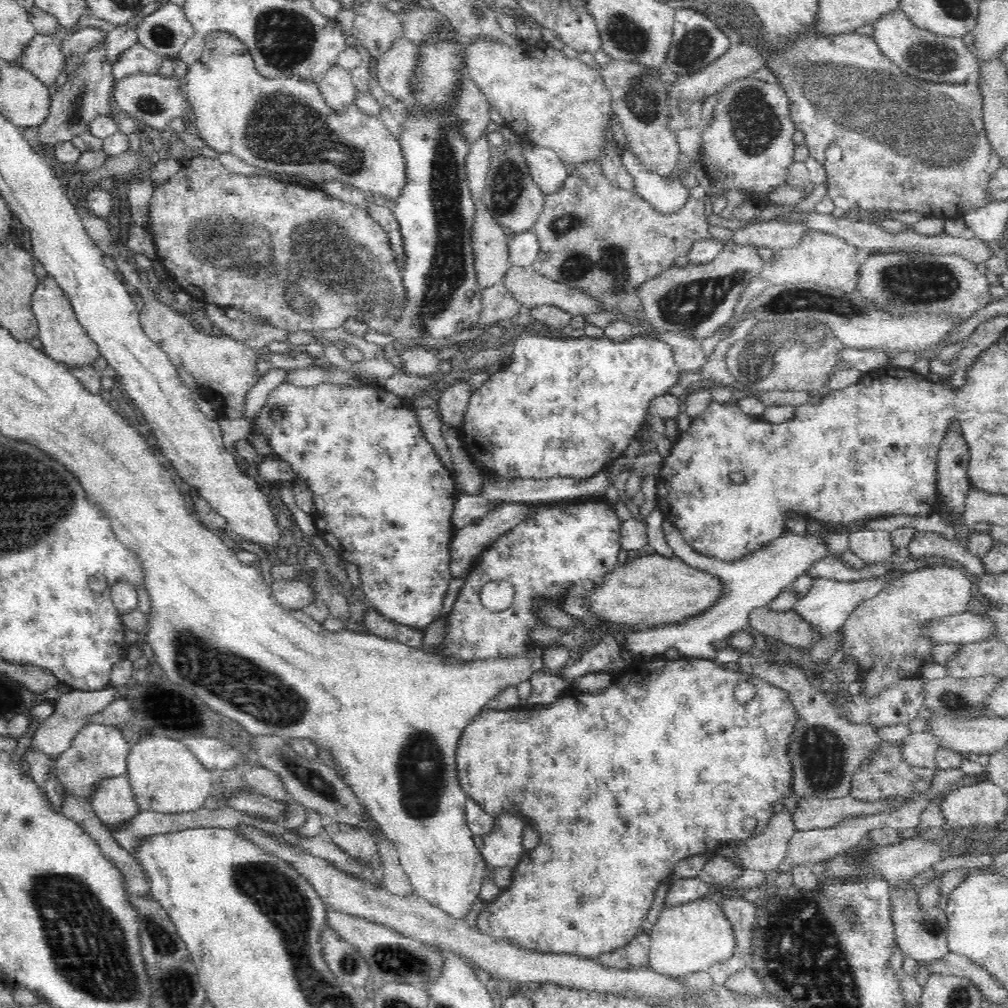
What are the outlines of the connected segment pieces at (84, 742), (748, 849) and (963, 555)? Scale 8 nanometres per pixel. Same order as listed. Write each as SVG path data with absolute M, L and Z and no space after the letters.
M90 723L82 727L71 742L70 748L56 758L58 780L63 784L67 794L82 796L88 799L94 791L94 784L98 780L110 779L112 776L126 776L128 744L122 731L115 726Z
M784 810L774 813L762 834L756 833L747 841L736 844L736 854L746 869L776 870L787 854L787 848L796 832L793 815Z
M915 532L914 538L907 547L910 560L947 557L963 565L963 570L980 578L986 575L983 560L973 556L969 550L960 547L954 541L947 540L937 533Z

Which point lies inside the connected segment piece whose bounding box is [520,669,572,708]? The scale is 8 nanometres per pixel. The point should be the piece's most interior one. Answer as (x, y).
(546, 688)

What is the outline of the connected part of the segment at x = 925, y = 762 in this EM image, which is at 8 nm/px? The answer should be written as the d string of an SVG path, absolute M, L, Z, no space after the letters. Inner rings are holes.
M912 733L902 740L902 755L905 761L918 768L936 770L936 755L940 748L938 739L932 733Z

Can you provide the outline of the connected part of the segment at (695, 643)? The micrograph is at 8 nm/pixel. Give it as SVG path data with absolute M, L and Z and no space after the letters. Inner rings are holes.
M665 518L663 532L667 543L673 548L676 558L698 571L706 572L725 584L725 592L707 611L698 616L690 617L684 624L668 624L658 628L641 629L638 633L630 634L625 638L625 648L629 648L635 660L655 658L664 655L664 652L675 646L681 656L690 658L704 658L712 660L720 650L718 644L733 636L735 632L747 630L750 613L755 608L769 607L786 585L798 577L803 576L814 562L823 560L827 556L826 545L816 536L798 536L798 534L783 534L778 540L759 548L758 552L750 553L744 560L726 562L715 560L708 556L697 554L690 545L686 544L682 534L674 524Z

